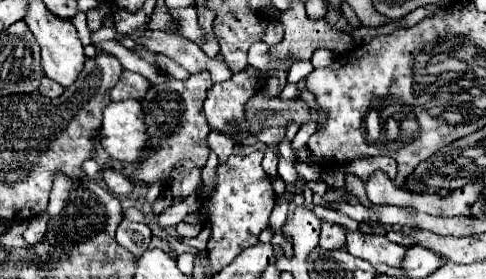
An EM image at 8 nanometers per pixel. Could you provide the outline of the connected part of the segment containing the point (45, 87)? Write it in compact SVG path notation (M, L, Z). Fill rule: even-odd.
M41 77L41 85L39 85L39 89L37 89L41 95L45 95L45 97L59 97L59 93L63 91L63 87L57 83L57 81L51 81L49 77Z

